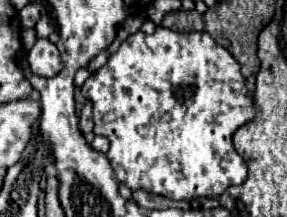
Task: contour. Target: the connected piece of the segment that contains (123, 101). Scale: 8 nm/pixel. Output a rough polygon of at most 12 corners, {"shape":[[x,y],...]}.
{"shape":[[209,33],[121,41],[81,93],[131,191],[247,179],[255,107]]}

